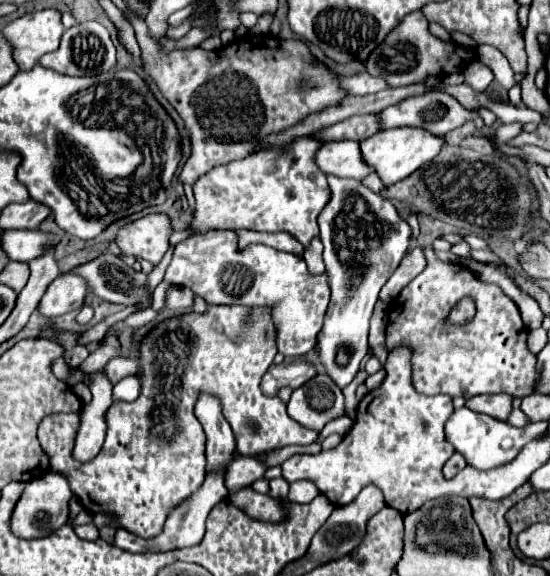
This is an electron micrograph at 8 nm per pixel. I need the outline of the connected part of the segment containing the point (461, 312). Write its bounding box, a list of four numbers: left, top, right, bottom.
[448,298,476,324]

